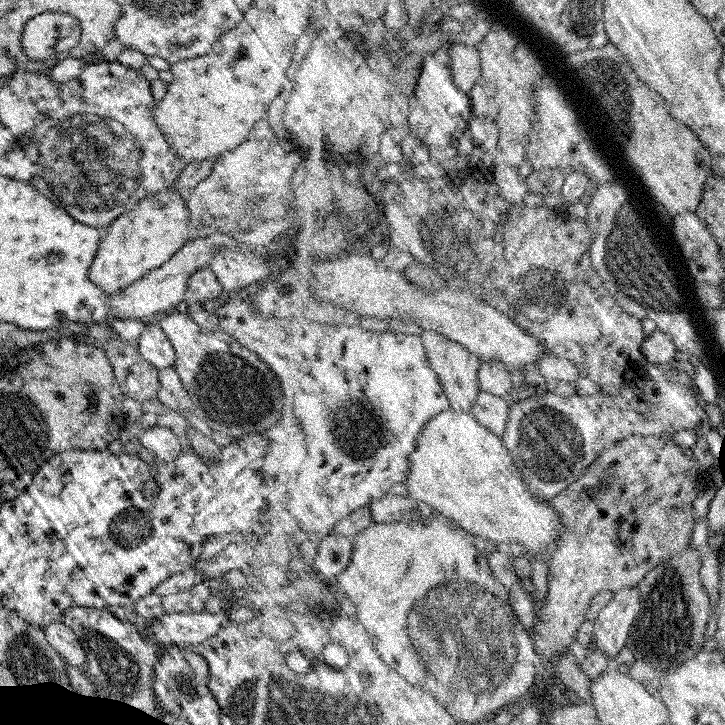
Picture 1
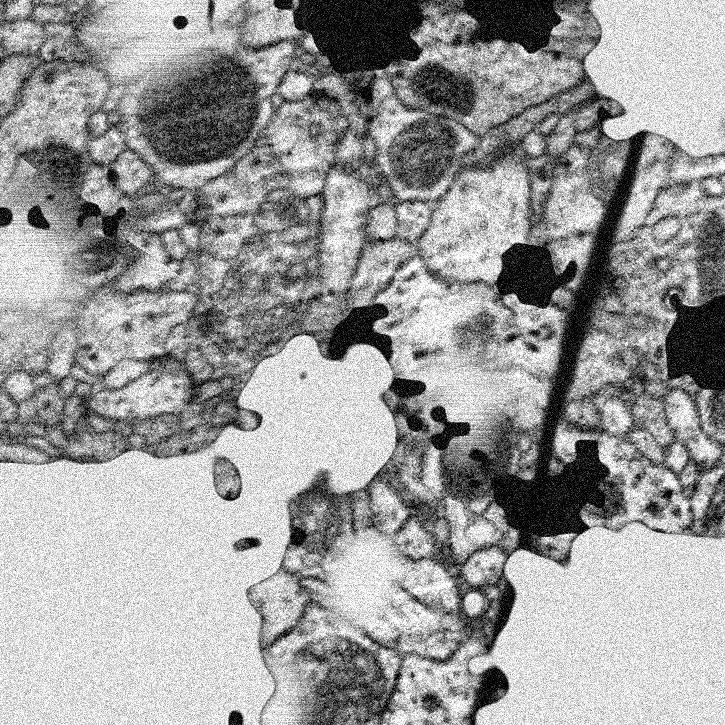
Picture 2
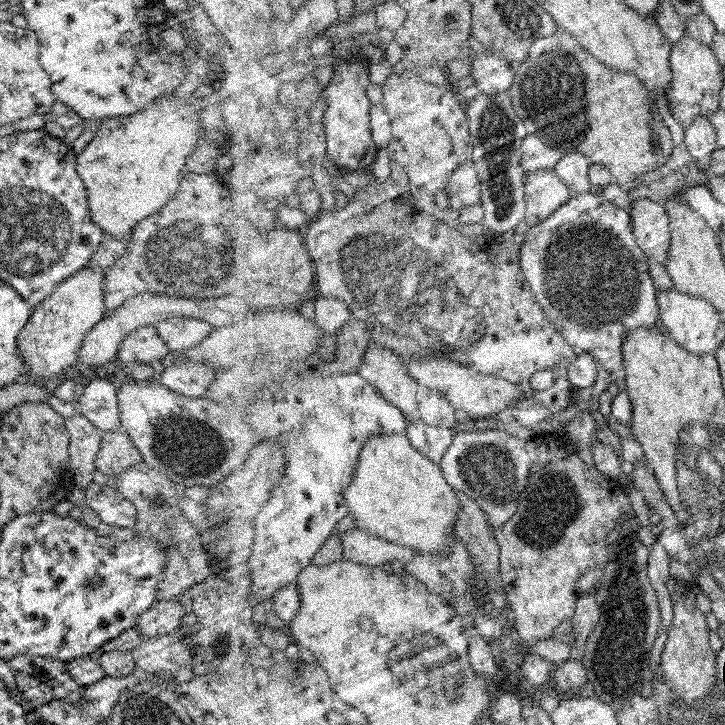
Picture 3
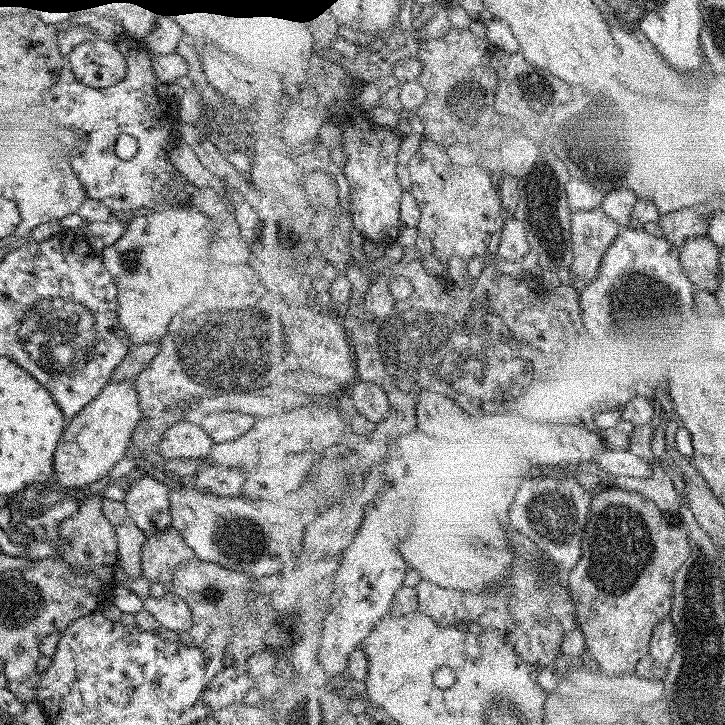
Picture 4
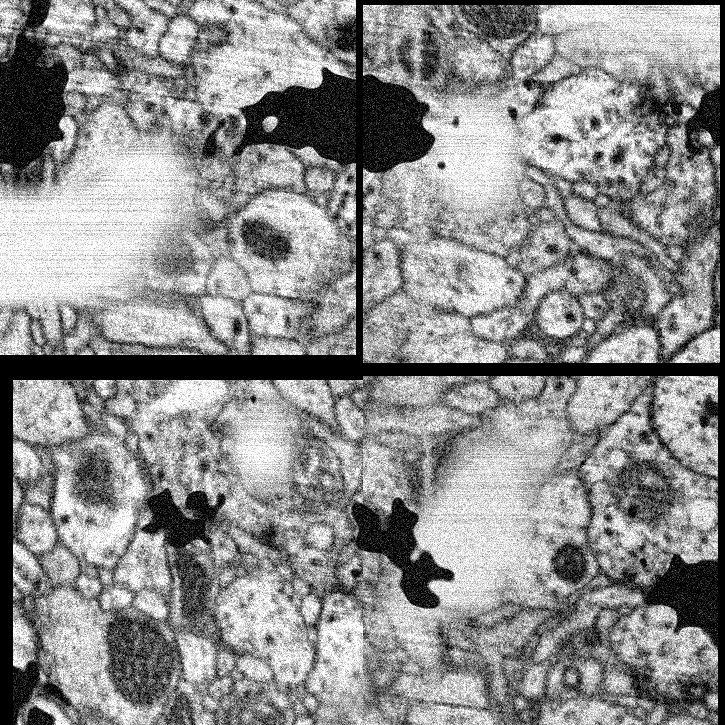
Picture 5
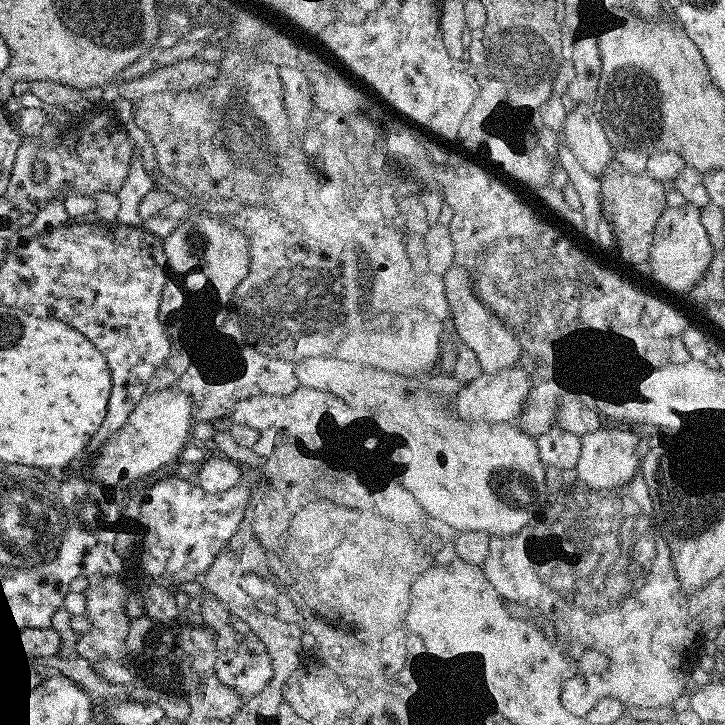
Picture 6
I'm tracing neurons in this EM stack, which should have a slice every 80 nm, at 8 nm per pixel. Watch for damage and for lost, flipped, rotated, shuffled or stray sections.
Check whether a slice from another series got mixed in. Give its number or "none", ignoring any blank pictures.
none

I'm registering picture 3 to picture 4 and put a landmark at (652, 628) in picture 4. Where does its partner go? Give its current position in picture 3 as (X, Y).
(579, 589)

